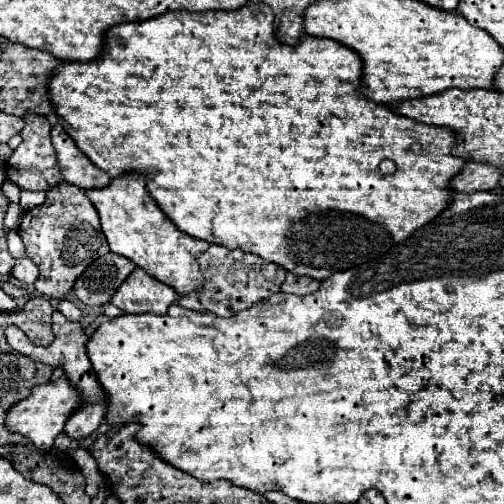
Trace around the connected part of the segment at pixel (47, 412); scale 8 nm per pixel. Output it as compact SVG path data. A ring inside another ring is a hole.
M63 375L59 381L53 381L53 383L35 387L33 393L27 399L23 399L17 405L13 405L9 409L9 413L7 413L7 427L11 427L11 431L15 431L15 433L21 433L23 437L29 437L37 449L43 449L45 451L45 449L51 449L53 447L53 439L63 431L67 419L81 405L83 405L81 393Z

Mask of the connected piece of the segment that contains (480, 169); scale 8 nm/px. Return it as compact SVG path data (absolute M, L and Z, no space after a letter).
M467 163L461 173L457 173L449 187L455 193L475 193L475 191L493 191L501 179L499 169L487 163Z

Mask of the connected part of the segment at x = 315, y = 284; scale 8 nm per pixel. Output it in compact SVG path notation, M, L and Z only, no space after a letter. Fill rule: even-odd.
M287 273L287 279L281 287L283 293L293 293L293 295L309 295L315 293L319 289L319 279L307 279L307 277L299 277L293 273Z

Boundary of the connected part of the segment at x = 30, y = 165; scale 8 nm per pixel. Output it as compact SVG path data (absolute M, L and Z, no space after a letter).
M33 113L23 119L25 119L25 129L21 131L23 141L7 159L7 179L23 191L49 191L51 187L63 181L61 171L57 167L55 149L51 145L51 125L45 117Z

